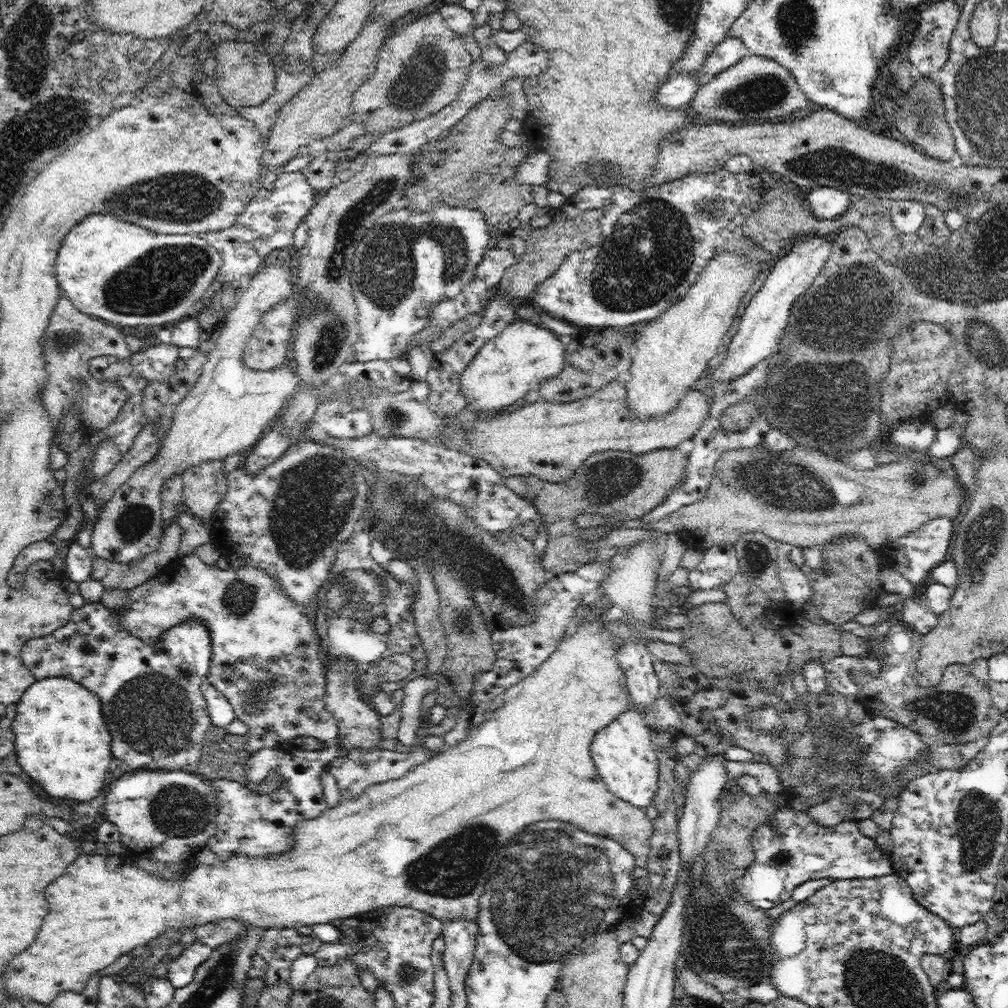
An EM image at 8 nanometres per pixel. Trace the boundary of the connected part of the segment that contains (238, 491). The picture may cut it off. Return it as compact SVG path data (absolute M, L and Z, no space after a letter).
M296 442L292 444L286 450L286 452L272 462L272 464L266 466L258 476L253 476L252 473L247 472L245 468L236 468L229 472L226 477L227 491L224 498L220 501L220 504L213 512L212 522L214 527L210 531L210 541L216 550L218 550L221 556L230 564L233 570L240 570L242 565L250 565L257 568L257 570L264 570L272 579L276 579L276 582L280 583L282 589L286 591L286 595L294 601L294 603L304 607L312 604L312 600L315 594L319 591L319 588L323 585L323 582L328 579L330 572L332 571L333 564L336 560L336 550L338 546L343 544L354 534L354 530L357 525L360 524L360 516L364 514L366 508L369 510L369 498L370 498L370 484L366 482L360 463L356 462L356 459L352 458L351 454L344 450L336 450L332 445L324 445L314 442Z

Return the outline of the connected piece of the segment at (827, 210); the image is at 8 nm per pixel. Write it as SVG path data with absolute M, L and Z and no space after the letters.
M826 186L812 188L806 196L805 203L811 208L812 214L820 218L832 220L848 210L854 199L848 192Z

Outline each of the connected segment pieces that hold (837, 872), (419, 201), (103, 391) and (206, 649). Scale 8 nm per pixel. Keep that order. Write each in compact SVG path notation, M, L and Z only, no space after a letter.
M780 808L774 820L764 822L755 830L751 837L755 860L746 874L735 880L734 888L749 904L766 911L792 896L794 888L807 880L868 880L892 874L892 856L886 855L876 840L863 836L858 824L857 820L848 820L826 827L814 822L804 810Z
M506 90L482 99L470 108L470 112L458 120L445 136L426 142L420 150L412 152L412 178L406 184L403 197L407 198L404 209L410 211L429 211L436 202L449 207L470 207L484 213L488 230L511 233L510 220L518 216L518 212L533 202L530 185L518 184L516 192L512 192L512 166L502 164L504 154L508 152L506 144L499 141L499 134L511 119L511 104Z
M60 295L60 300L57 301L56 308L50 317L50 326L46 328L41 339L46 373L48 373L45 387L41 390L41 396L43 396L41 402L54 428L60 425L64 412L70 406L75 406L77 410L81 430L102 431L113 424L118 412L127 401L127 392L119 386L118 382L100 382L94 378L89 372L89 363L92 358L102 356L112 356L118 360L132 358L132 352L124 340L124 334L114 323L105 324L91 315L79 312L66 295Z
M99 600L96 602L85 602L82 607L72 610L70 620L64 626L56 628L52 634L28 640L21 652L24 664L30 669L37 681L58 676L70 678L72 681L88 687L88 690L98 695L100 702L102 702L102 714L106 718L106 726L110 728L110 734L112 734L112 754L114 754L114 758L120 758L126 766L134 768L134 771L144 770L144 768L148 768L148 770L158 770L158 768L176 770L176 768L182 768L186 764L197 766L196 762L200 760L200 754L204 750L207 736L212 731L207 702L201 691L201 682L206 678L210 668L210 656L212 656L212 641L210 640L210 634L208 634L208 627L204 625L202 619L190 617L188 620L172 626L170 630L162 630L162 636L160 636L158 642L144 642L141 638L132 636L125 628L121 627L118 610L104 606Z

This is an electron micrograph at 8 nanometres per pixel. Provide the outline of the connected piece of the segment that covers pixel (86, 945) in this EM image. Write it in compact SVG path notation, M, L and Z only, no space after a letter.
M601 611L586 612L586 622L577 625L577 631L569 638L562 640L558 648L548 656L536 670L522 678L510 688L507 688L499 698L495 698L488 707L484 720L480 726L473 728L468 736L460 744L444 750L441 753L430 755L428 760L419 764L403 778L384 783L378 783L370 786L366 792L360 794L360 798L354 800L343 799L338 806L328 808L319 818L297 822L292 830L292 846L286 852L266 855L263 857L252 857L239 854L226 860L217 860L212 865L196 863L191 868L186 869L176 879L160 879L158 876L148 874L136 864L124 864L118 861L118 857L113 857L112 861L104 855L94 854L86 856L82 854L72 866L68 866L66 874L56 878L52 886L46 890L46 898L50 902L48 916L44 918L44 926L40 928L40 934L36 942L24 950L20 956L16 956L10 964L8 970L2 974L4 986L8 994L22 998L29 996L32 1001L42 1004L50 1004L62 991L74 991L79 993L86 988L88 980L98 970L110 966L118 956L128 954L136 946L146 946L152 942L152 938L158 938L166 930L178 930L178 928L198 928L208 922L218 922L222 918L240 918L246 924L253 924L260 928L292 928L297 926L312 926L313 924L328 924L332 920L350 919L351 917L368 913L386 906L394 907L412 907L424 913L428 913L436 919L446 922L455 919L466 919L466 921L477 922L479 914L479 898L484 892L486 878L488 878L488 868L492 862L492 856L498 852L500 846L504 846L516 832L520 832L524 826L540 822L540 820L560 820L571 823L585 832L612 838L618 842L624 849L627 849L634 857L635 864L646 869L648 862L651 837L654 833L653 822L648 819L644 809L629 805L624 800L617 798L608 791L603 779L598 775L594 766L592 755L590 754L590 744L594 740L596 732L602 730L616 720L623 712L632 708L632 702L629 698L629 692L625 686L625 674L617 663L615 638L605 630L604 620L600 621Z

